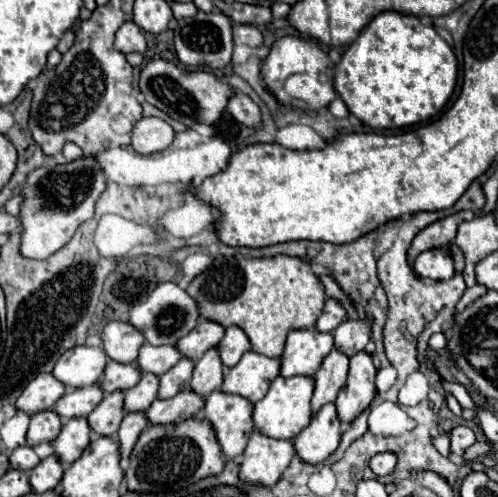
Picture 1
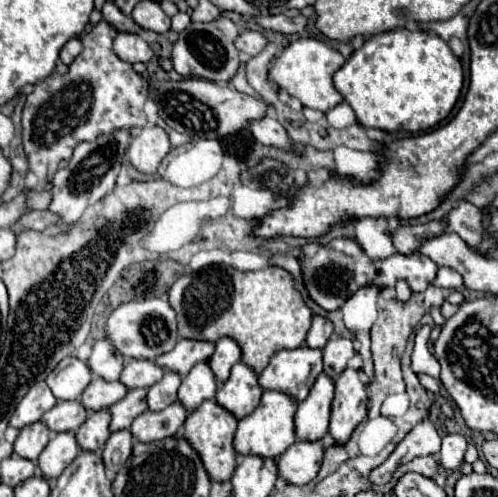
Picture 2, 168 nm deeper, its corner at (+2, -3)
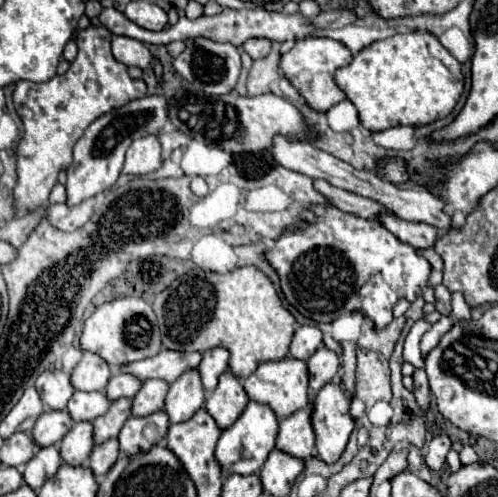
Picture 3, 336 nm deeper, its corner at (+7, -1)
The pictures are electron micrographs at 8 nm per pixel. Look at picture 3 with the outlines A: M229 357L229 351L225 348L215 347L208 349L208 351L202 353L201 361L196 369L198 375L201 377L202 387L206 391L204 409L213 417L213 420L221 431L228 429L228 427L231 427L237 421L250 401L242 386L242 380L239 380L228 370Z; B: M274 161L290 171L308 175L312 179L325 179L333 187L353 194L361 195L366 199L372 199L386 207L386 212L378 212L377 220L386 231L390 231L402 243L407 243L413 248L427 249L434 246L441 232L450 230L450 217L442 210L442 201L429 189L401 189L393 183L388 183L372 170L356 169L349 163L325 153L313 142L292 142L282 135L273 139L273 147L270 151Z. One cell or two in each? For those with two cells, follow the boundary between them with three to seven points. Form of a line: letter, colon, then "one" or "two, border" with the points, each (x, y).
A: two, border (228, 370), (225, 370), (218, 377), (214, 389), (206, 394)
B: two, border (387, 211), (413, 222), (432, 224), (441, 231)

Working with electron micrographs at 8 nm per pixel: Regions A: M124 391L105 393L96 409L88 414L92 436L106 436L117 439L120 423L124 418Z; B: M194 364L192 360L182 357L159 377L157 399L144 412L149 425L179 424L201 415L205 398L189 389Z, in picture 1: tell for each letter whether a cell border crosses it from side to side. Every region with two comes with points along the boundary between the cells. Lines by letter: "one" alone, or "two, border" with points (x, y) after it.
A: one
B: two, border (188, 389), (183, 389), (172, 397), (157, 399)

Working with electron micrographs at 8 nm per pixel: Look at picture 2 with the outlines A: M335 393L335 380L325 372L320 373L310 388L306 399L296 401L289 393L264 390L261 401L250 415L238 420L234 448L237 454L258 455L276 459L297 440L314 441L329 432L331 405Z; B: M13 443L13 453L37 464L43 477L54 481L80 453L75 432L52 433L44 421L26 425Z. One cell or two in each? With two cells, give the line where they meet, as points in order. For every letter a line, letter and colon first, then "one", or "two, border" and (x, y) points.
A: two, border (299, 402), (293, 416), (295, 437), (297, 439)
B: two, border (52, 433), (39, 453), (36, 462)

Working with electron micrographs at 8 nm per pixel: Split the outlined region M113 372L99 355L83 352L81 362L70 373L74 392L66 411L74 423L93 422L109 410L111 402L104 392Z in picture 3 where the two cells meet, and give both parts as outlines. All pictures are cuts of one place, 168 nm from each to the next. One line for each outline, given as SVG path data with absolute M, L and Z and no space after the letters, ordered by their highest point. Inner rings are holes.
M86 351L83 352L81 362L70 373L70 383L76 391L105 392L113 372L99 355Z
M76 391L67 402L66 411L74 423L93 422L94 419L105 415L111 402L106 399L104 391Z

